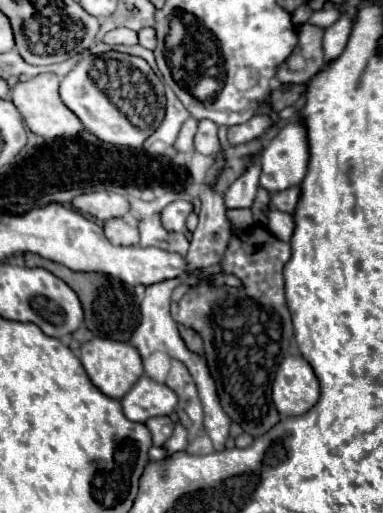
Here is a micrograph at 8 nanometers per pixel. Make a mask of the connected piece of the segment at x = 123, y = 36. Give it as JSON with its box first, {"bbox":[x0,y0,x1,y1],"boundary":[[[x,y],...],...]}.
{"bbox":[104,28,138,46],"boundary":[[[116,28],[112,32],[108,32],[104,36],[104,42],[106,44],[126,44],[126,46],[132,46],[132,44],[138,44],[138,34],[134,30],[128,30],[128,28]]]}

